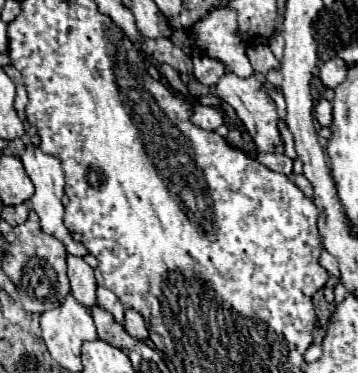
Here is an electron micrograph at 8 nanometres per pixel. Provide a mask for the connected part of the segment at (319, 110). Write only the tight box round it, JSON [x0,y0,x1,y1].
[314,99,332,127]

